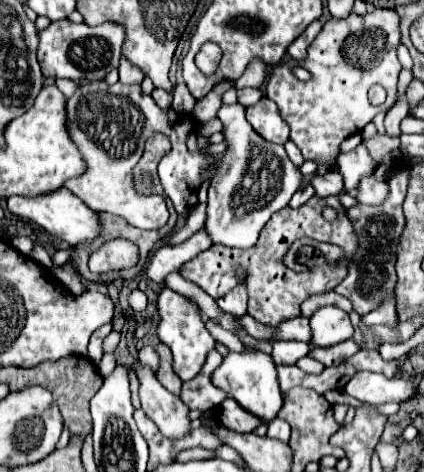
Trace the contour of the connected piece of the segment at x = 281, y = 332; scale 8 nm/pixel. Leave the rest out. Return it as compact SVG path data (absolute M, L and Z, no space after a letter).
M296 316L296 318L290 318L290 320L282 320L278 326L274 326L274 334L272 334L270 342L276 342L276 340L302 340L302 342L308 342L308 338L310 338L308 318Z

